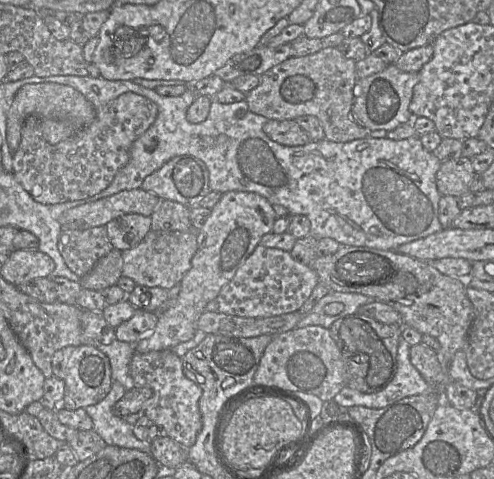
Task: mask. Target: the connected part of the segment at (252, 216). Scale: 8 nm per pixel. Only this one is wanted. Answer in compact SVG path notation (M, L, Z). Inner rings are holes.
M229 191L226 193L223 193L220 200L215 204L215 206L211 209L210 215L207 218L204 225L201 227L200 230L196 231L197 235L197 250L192 257L191 260L191 267L190 269L185 273L183 276L180 284L180 292L176 298L175 301L169 301L169 291L168 291L168 300L167 304L163 307L163 309L158 313L158 322L155 326L155 328L147 334L145 337L141 338L134 344L135 351L139 353L147 353L150 351L158 351L158 350L165 350L165 349L172 349L174 346L176 346L179 343L186 342L193 338L197 331L197 320L200 317L200 315L205 311L206 305L217 298L221 288L226 285L235 275L236 271L239 269L239 267L245 262L245 260L250 256L250 254L254 251L256 246L260 244L260 240L263 235L272 232L272 227L274 224L274 221L276 220L276 215L274 213L272 204L263 196L254 193L254 192L244 192L244 191Z

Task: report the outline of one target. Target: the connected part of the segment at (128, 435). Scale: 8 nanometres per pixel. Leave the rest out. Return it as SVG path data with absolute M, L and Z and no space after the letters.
M113 381L111 390L100 402L85 407L91 417L94 430L103 438L107 445L138 449L151 454L151 442L138 439L133 432L133 426L124 417L114 414L114 405L120 400L126 389L117 381Z

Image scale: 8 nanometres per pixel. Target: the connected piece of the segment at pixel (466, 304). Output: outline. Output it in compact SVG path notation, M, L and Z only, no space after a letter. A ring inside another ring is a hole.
M340 246L340 248L333 254L319 255L308 266L316 272L318 276L318 281L323 283L325 286L329 287L331 291L346 292L346 293L360 293L360 294L369 296L376 301L384 302L392 306L400 314L402 326L412 327L416 329L418 332L420 332L422 335L430 335L436 338L440 344L439 350L437 352L438 359L439 359L441 368L446 376L446 383L450 381L449 367L450 367L452 358L458 350L463 350L469 328L474 318L474 308L466 294L467 284L465 279L454 278L454 277L450 277L450 276L442 274L432 265L432 262L421 261L416 258L410 257L408 255L400 254L396 252L395 250L381 250L381 249L374 249L369 247Z

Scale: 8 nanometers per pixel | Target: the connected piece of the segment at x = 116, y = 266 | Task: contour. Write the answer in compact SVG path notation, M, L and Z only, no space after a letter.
M112 249L103 256L84 277L81 285L84 289L102 291L103 289L117 284L122 276L123 258L122 251Z

